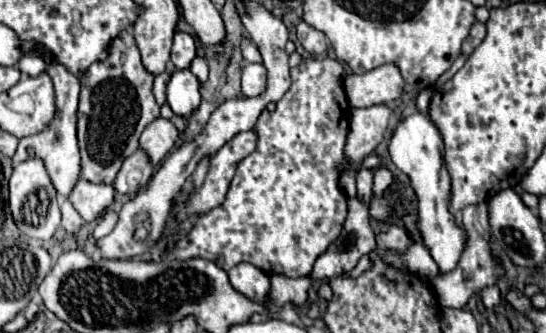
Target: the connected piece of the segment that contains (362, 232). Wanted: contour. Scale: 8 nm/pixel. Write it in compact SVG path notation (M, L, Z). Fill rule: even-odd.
M360 168L356 174L356 182L358 182L358 198L348 198L350 212L348 212L346 224L342 228L342 236L338 236L338 240L334 244L330 244L330 248L316 260L314 270L310 274L312 278L324 280L324 278L334 278L334 276L340 276L344 272L350 272L358 264L360 256L376 250L376 238L374 238L374 232L370 228L370 216L368 216L368 204L370 204L370 194L372 194L372 172L366 168Z

